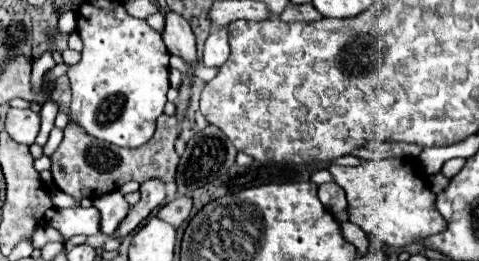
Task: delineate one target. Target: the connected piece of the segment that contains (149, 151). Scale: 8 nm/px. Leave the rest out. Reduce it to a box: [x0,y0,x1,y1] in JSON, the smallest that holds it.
[51,114,179,204]

